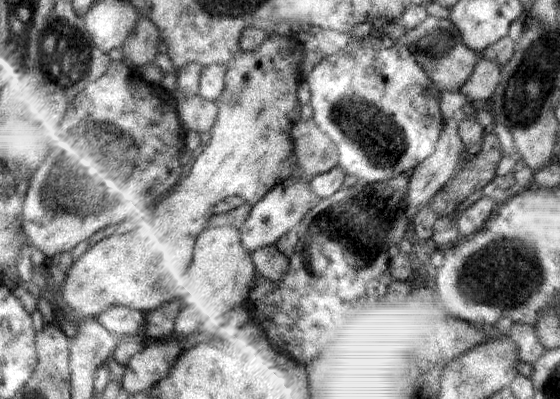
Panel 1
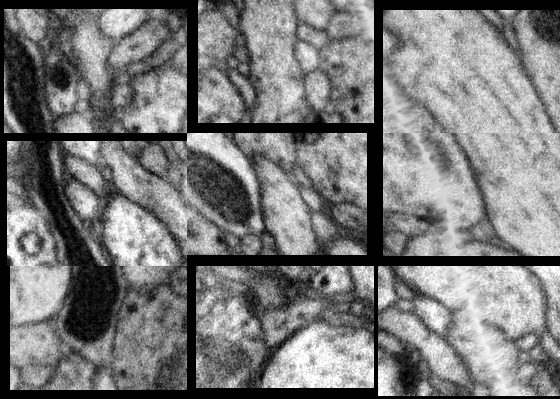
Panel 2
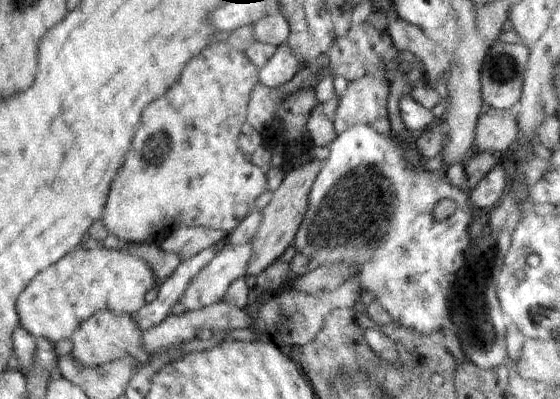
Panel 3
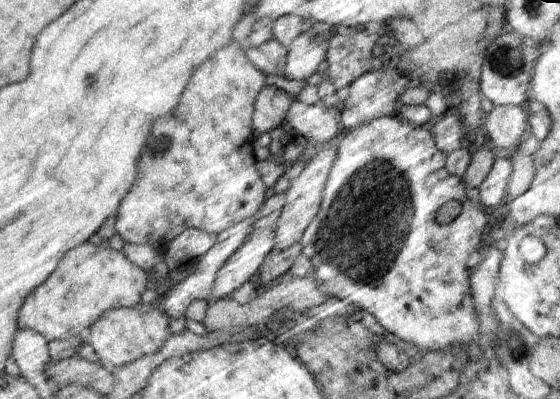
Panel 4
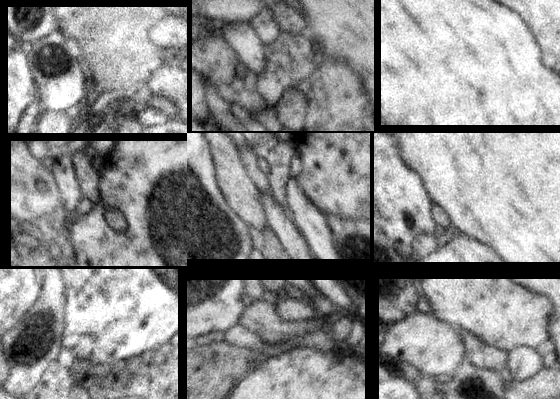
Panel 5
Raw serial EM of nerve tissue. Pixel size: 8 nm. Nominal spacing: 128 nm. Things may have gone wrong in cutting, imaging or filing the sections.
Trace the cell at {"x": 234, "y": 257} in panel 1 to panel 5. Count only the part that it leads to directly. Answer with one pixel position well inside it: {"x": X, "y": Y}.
{"x": 240, "y": 194}

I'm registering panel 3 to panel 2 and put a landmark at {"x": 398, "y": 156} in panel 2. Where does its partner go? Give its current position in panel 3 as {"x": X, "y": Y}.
{"x": 168, "y": 174}

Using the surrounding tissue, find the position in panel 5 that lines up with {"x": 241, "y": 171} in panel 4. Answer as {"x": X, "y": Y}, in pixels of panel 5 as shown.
{"x": 314, "y": 163}

